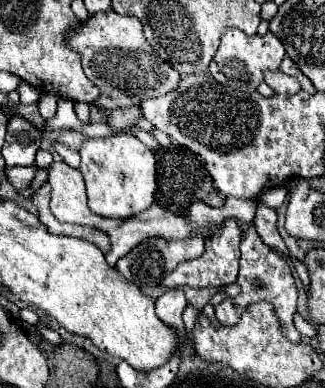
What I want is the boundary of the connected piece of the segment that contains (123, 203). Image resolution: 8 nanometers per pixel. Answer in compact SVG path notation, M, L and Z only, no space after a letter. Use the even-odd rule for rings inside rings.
M118 132L106 138L86 138L80 156L88 206L94 214L104 218L132 218L152 206L156 192L156 158L134 134Z

